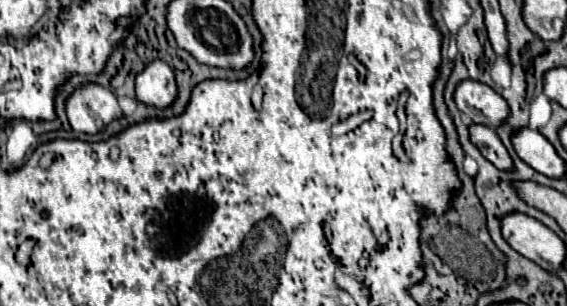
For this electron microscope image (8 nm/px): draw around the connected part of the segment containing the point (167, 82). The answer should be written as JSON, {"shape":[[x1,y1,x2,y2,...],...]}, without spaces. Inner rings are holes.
{"shape":[[151,62,139,76,137,76,137,98,155,108,169,108,177,100,177,84,175,74,165,62]]}

